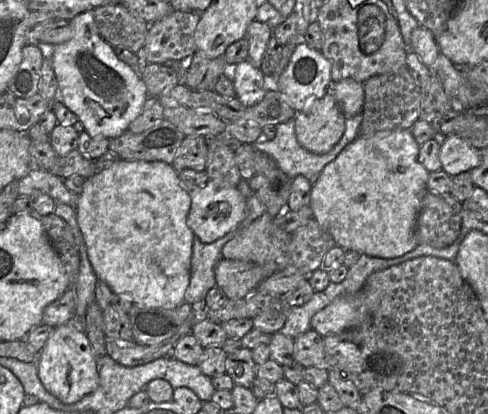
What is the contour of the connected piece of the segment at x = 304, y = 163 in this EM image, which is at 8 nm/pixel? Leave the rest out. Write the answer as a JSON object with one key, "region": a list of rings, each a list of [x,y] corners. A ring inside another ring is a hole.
{"region":[[[357,114],[353,117],[346,118],[345,131],[339,142],[326,154],[317,155],[304,149],[297,141],[295,135],[294,119],[275,126],[276,136],[273,140],[261,140],[260,138],[254,143],[254,147],[270,156],[278,165],[278,167],[290,178],[293,179],[298,175],[306,177],[312,184],[314,184],[322,170],[327,164],[334,161],[339,153],[353,140],[358,137],[359,128],[362,121],[362,114]]]}

